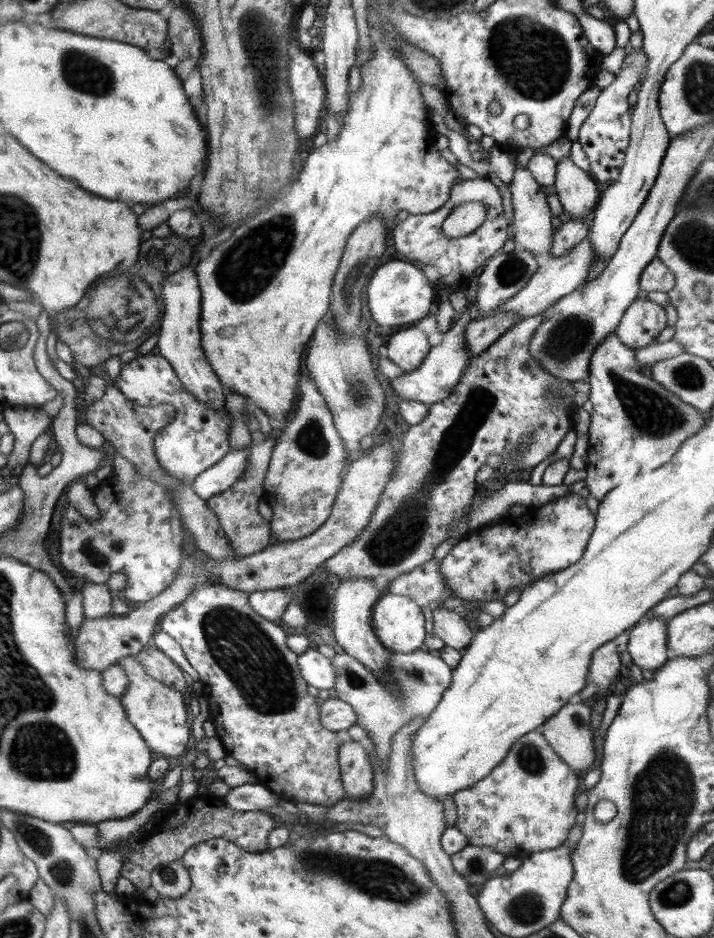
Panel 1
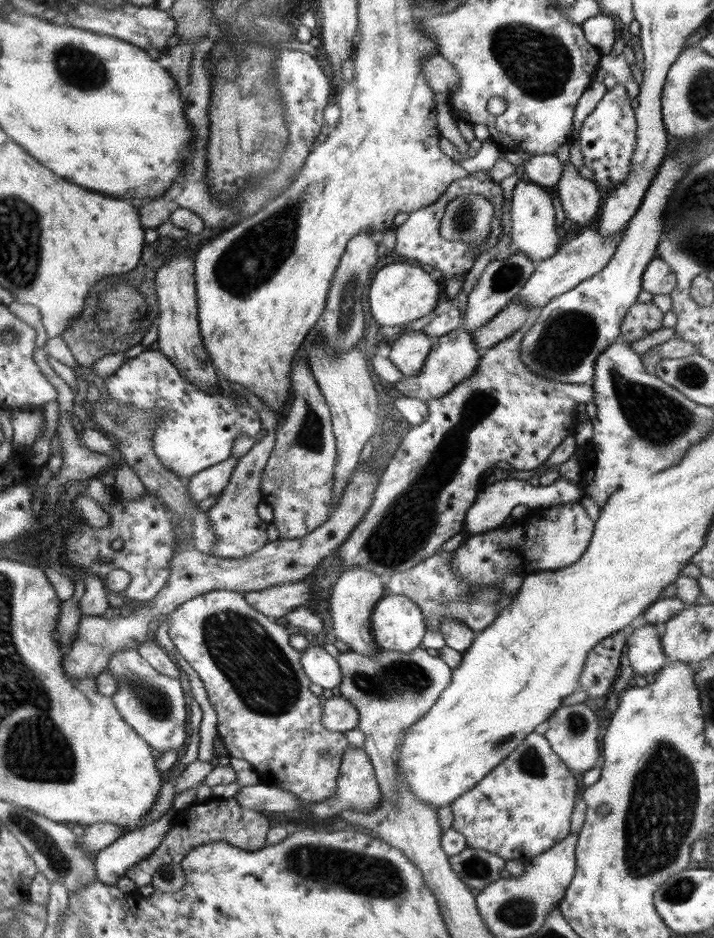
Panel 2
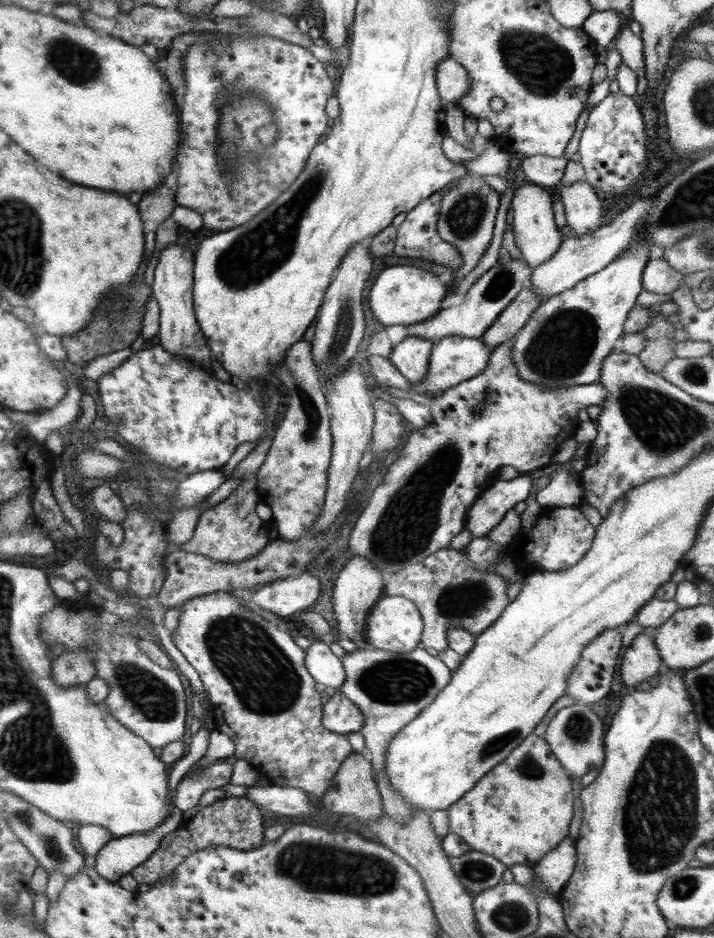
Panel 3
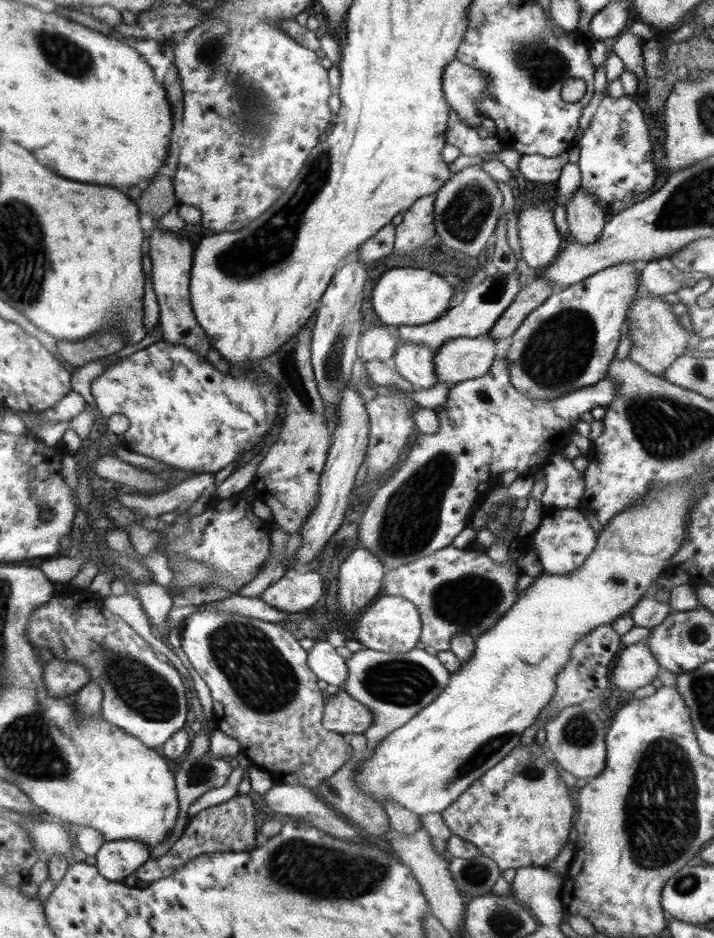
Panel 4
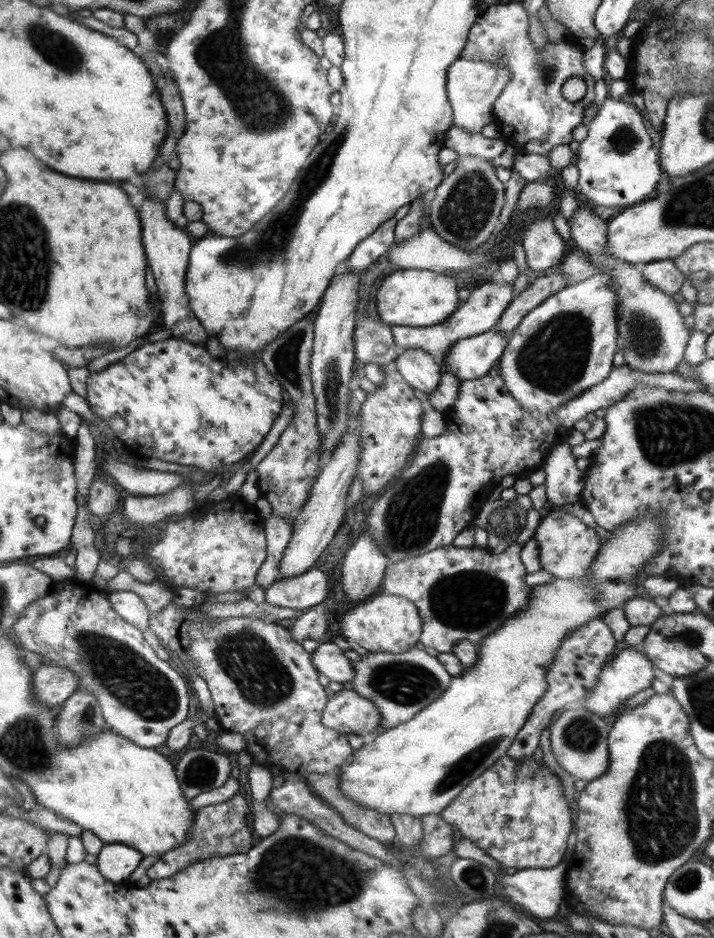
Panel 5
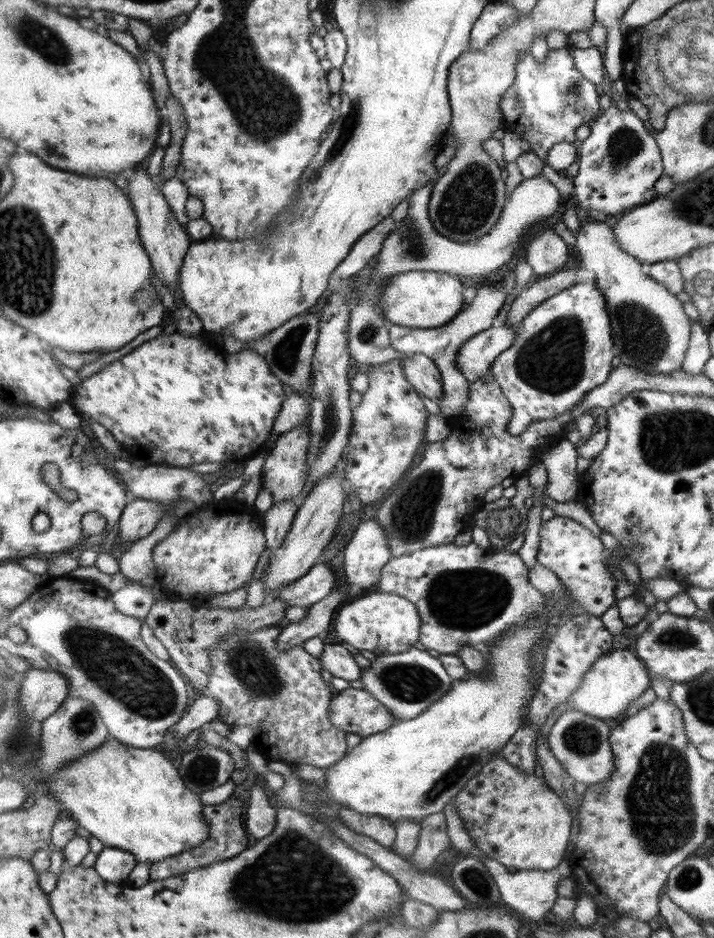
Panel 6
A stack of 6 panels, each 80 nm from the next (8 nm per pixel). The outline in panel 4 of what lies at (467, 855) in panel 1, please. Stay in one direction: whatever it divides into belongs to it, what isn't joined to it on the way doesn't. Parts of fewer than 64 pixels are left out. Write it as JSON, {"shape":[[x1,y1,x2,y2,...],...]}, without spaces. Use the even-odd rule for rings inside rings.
{"shape":[[484,855,473,859,454,857,449,862,449,871,459,890,471,897,490,893,501,876,496,862]]}

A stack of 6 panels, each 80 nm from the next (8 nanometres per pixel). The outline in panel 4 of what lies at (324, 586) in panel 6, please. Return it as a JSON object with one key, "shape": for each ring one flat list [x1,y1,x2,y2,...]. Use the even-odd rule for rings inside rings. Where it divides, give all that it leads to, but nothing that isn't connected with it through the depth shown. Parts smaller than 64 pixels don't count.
{"shape":[[288,568,286,574,258,598,287,616,313,607,324,594,323,584,318,572]]}

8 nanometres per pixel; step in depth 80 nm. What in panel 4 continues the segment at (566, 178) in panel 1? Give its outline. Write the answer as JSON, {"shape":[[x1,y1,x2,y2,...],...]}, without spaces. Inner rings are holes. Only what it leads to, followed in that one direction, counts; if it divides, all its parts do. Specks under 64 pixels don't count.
{"shape":[[578,189,571,196,571,199,565,204,566,219,568,220,568,228,570,234,582,244,592,244,598,240,598,237,603,234,604,225,608,222,608,217,604,215,603,205,585,190]]}

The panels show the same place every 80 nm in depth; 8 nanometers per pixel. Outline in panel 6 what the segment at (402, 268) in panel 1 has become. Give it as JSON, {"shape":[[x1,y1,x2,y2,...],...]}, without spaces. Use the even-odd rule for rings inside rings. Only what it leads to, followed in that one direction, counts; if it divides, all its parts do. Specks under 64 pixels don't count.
{"shape":[[408,271,391,276,379,296,378,306,387,320,393,324,412,328,434,328,450,322,465,308,464,287,458,276,445,272]]}

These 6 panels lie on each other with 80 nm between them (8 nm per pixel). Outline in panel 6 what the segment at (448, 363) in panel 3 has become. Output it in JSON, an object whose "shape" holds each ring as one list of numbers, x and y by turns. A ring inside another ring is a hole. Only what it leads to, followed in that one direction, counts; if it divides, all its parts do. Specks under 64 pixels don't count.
{"shape":[[493,325,458,348,457,367,470,383,489,373,490,364,515,339,513,328,514,325]]}

